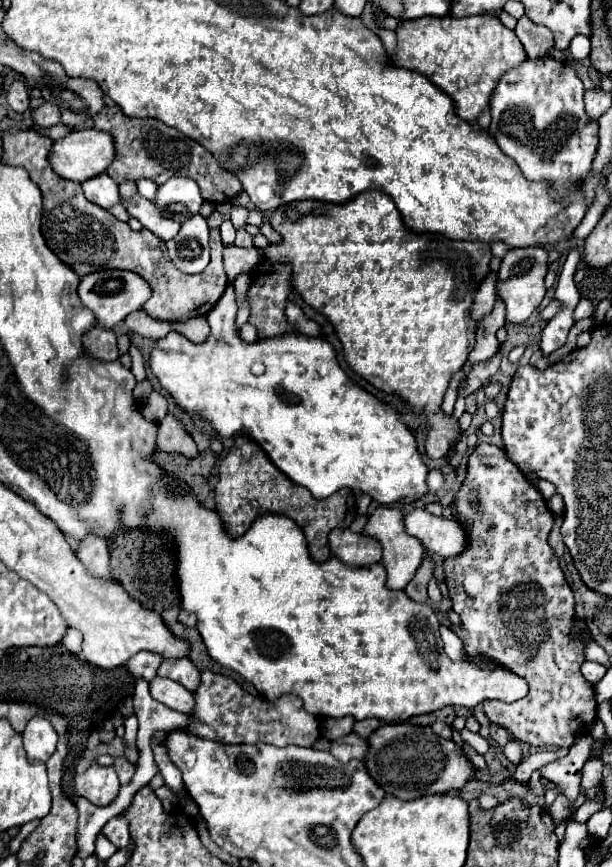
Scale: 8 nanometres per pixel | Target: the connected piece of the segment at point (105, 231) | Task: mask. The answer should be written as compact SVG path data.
M16 129L14 133L4 131L4 157L2 161L6 165L18 165L24 167L30 173L30 179L40 187L44 197L44 213L42 213L42 235L48 243L48 247L66 263L70 265L80 277L88 273L88 265L94 267L108 267L108 269L128 269L144 277L152 285L152 299L144 307L144 311L160 321L188 321L190 317L206 315L216 301L224 293L224 285L228 283L228 277L222 267L222 241L220 231L210 231L210 263L202 273L186 275L180 273L168 253L164 241L150 233L148 229L132 231L128 223L118 221L110 211L100 209L98 205L92 205L84 193L80 183L72 183L68 179L62 179L54 173L50 167L48 155L54 145L54 141L34 129Z

